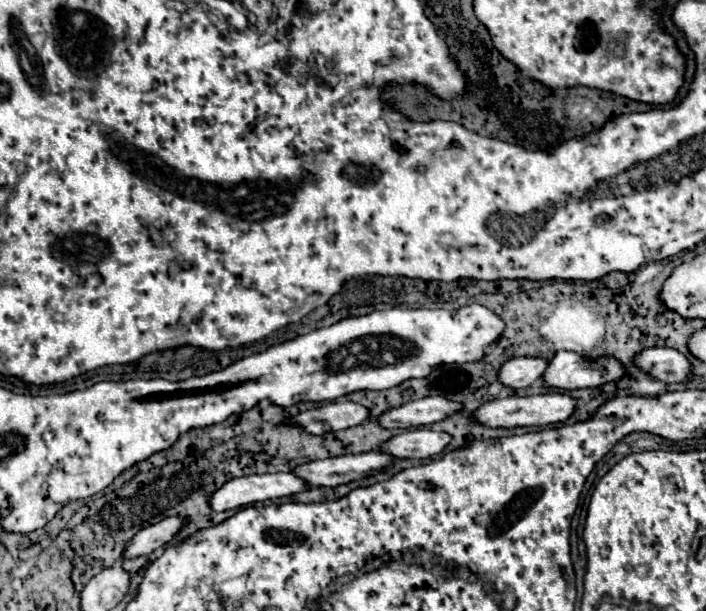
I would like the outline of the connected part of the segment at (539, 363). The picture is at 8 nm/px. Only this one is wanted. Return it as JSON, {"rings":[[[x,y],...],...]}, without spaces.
{"rings":[[[510,358],[510,360],[506,360],[506,362],[500,366],[500,370],[498,370],[498,380],[500,380],[504,386],[508,386],[508,388],[526,388],[526,386],[530,386],[534,380],[542,378],[546,364],[548,364],[548,362],[546,362],[544,358]]]}

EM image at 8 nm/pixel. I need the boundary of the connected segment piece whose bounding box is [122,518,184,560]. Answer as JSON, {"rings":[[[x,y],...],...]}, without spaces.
{"rings":[[[164,518],[158,524],[152,524],[148,528],[142,528],[124,548],[122,558],[138,558],[138,556],[148,556],[154,550],[162,548],[166,542],[174,538],[174,534],[184,526],[182,518]]]}

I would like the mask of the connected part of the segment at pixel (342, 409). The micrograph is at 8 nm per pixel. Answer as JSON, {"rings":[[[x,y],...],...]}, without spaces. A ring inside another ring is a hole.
{"rings":[[[330,402],[306,412],[290,416],[284,424],[294,424],[304,428],[308,434],[322,436],[326,432],[344,430],[368,420],[368,408],[356,402]]]}

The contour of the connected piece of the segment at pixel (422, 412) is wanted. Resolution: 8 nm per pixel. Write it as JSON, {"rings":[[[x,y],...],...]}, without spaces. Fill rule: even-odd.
{"rings":[[[428,396],[420,400],[406,402],[398,408],[386,410],[378,422],[380,426],[388,430],[406,430],[406,428],[420,428],[426,424],[434,424],[454,412],[458,412],[462,406],[458,402],[448,402],[446,398],[440,400],[440,396]]]}

